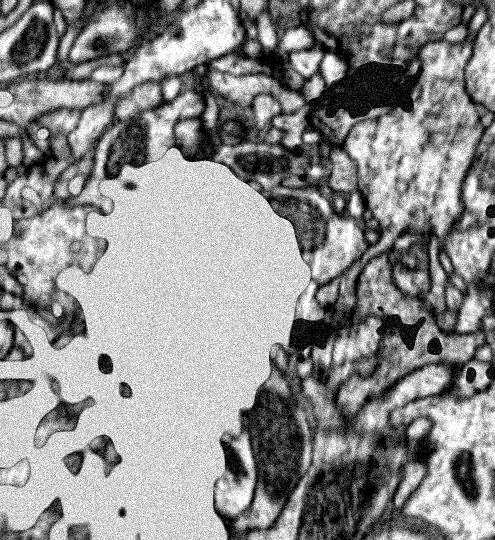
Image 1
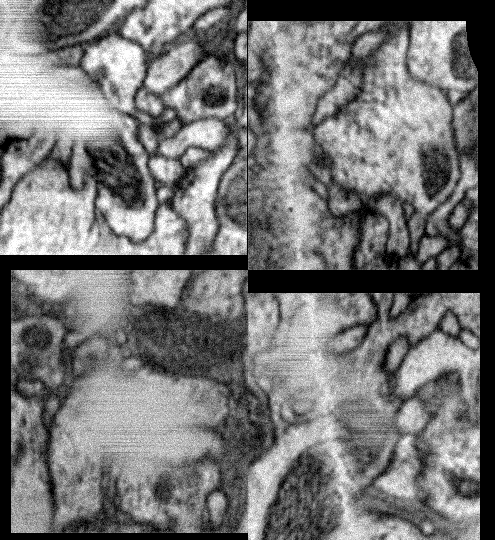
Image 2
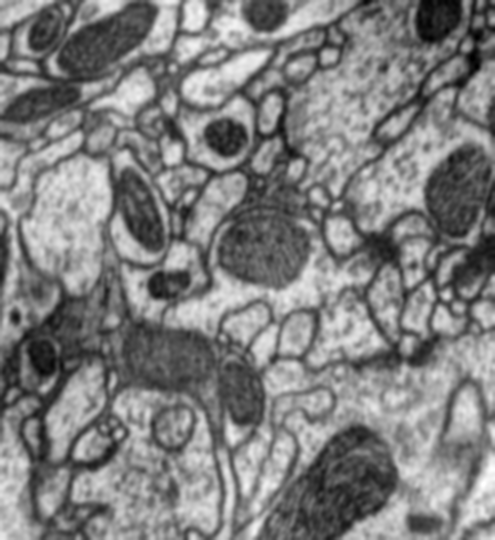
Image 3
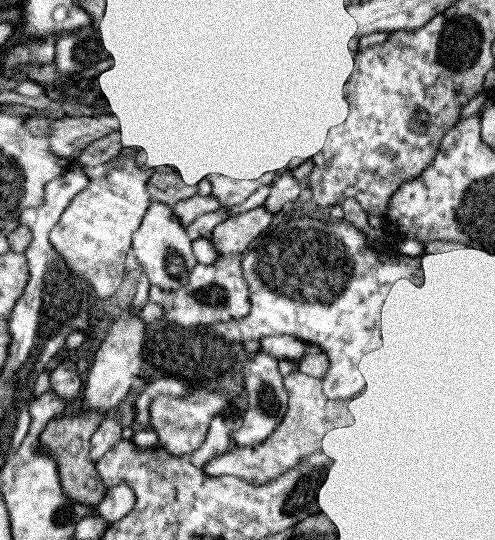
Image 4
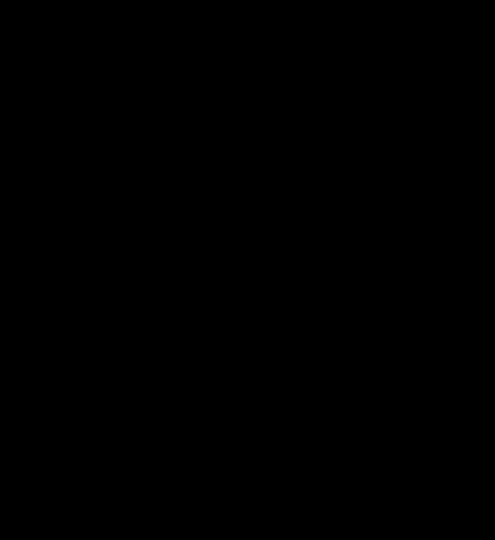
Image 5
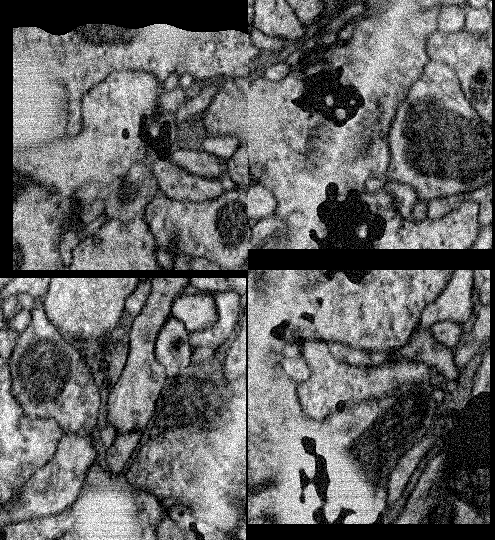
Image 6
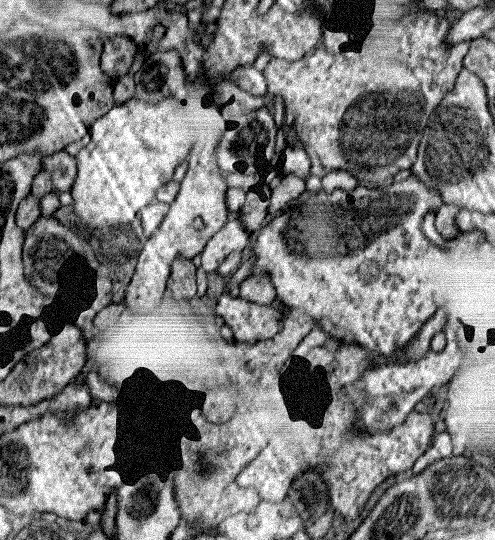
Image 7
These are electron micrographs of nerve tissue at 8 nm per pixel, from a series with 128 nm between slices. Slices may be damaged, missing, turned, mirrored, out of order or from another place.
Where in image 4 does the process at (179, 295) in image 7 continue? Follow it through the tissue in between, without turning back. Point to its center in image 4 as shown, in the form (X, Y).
(162, 247)

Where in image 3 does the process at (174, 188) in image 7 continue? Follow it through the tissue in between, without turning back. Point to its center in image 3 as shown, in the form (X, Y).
(148, 153)

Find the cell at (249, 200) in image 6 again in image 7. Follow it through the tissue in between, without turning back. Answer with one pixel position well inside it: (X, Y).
(294, 162)

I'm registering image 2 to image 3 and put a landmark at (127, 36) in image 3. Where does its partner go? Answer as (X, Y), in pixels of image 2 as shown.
(89, 13)

